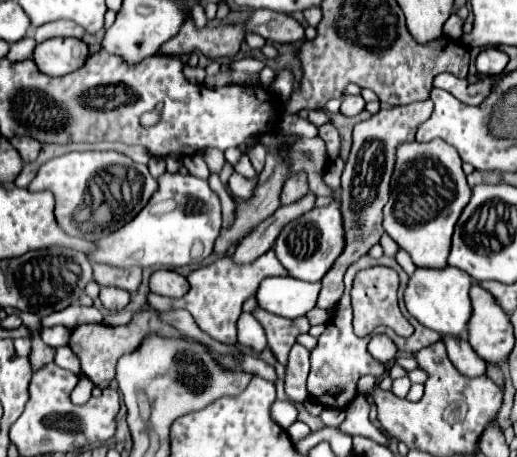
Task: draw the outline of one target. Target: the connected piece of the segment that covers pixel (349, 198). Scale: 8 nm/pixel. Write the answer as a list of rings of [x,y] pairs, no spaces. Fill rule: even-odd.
[[[428,99],[407,106],[383,108],[369,120],[359,122],[355,126],[353,148],[341,176],[341,212],[343,212],[343,226],[345,226],[345,250],[337,258],[335,266],[321,280],[321,292],[317,300],[319,308],[333,308],[339,302],[343,294],[343,274],[347,266],[359,260],[363,254],[367,254],[369,248],[377,244],[381,234],[385,232],[381,220],[383,220],[383,206],[387,204],[389,198],[389,178],[393,174],[395,148],[401,142],[415,140],[415,132],[419,124],[423,124],[431,116],[433,107],[433,101]]]

